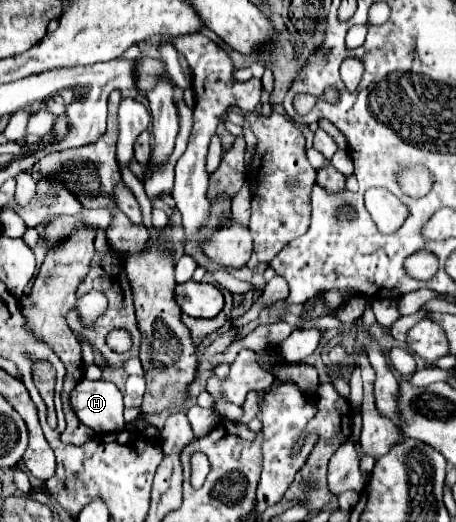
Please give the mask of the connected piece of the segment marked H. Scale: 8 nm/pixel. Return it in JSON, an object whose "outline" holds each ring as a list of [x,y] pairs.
{"outline":[[[82,379],[80,385],[76,385],[74,391],[70,393],[70,401],[72,401],[72,409],[78,415],[78,419],[90,429],[94,429],[96,433],[118,433],[120,429],[126,427],[126,421],[122,417],[122,411],[124,411],[122,393],[114,383],[108,383],[104,379],[100,381]]]}

